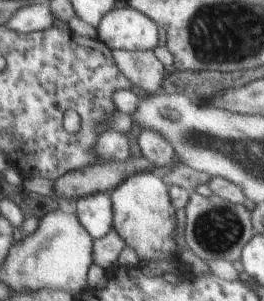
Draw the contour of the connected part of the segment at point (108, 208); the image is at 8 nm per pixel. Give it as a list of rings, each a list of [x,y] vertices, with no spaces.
[[[110,193],[91,194],[85,198],[79,198],[76,203],[77,218],[89,236],[93,240],[107,236],[113,222],[113,204],[111,204]]]

